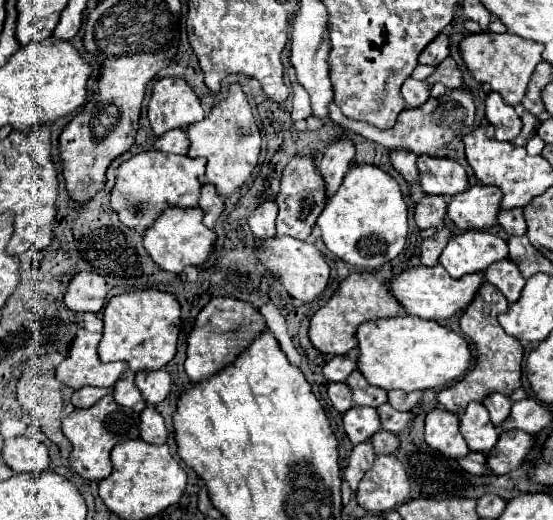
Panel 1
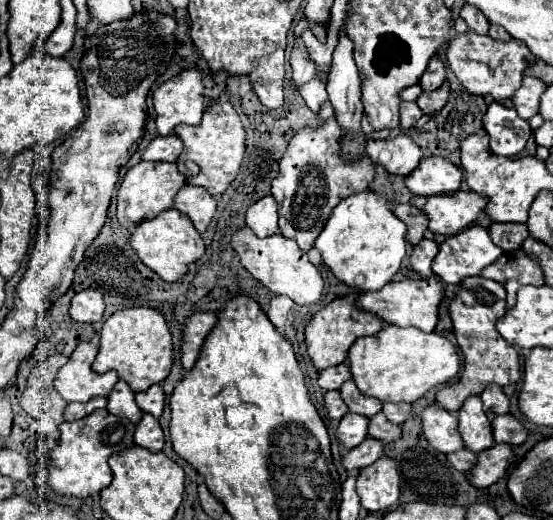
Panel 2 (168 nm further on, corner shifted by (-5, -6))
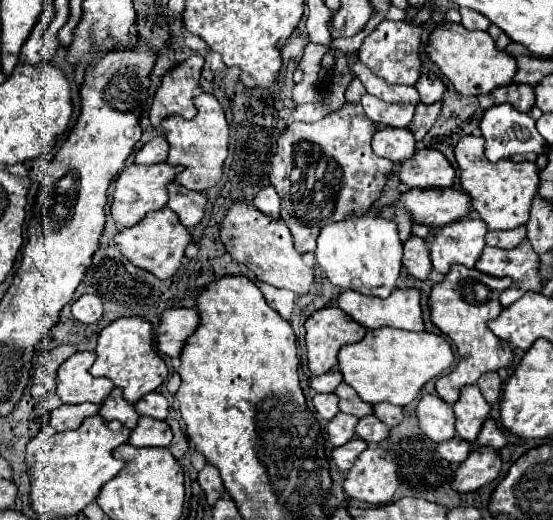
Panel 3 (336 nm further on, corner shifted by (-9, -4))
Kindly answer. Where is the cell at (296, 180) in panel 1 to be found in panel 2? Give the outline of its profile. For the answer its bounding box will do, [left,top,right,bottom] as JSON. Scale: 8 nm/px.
[271,117,375,233]

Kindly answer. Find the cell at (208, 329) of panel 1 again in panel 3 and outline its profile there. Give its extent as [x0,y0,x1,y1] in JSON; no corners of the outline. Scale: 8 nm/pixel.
[157,309,199,357]

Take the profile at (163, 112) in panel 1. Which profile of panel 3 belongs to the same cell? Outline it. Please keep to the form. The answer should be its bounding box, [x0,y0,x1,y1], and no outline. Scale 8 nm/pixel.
[149,57,203,127]

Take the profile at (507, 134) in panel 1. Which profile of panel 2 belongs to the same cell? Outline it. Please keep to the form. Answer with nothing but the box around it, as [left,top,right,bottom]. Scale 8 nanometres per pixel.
[483,103,531,157]

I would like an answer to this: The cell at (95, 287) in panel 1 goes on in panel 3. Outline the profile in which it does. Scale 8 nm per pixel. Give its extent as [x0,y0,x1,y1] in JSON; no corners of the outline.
[71,295,103,323]

